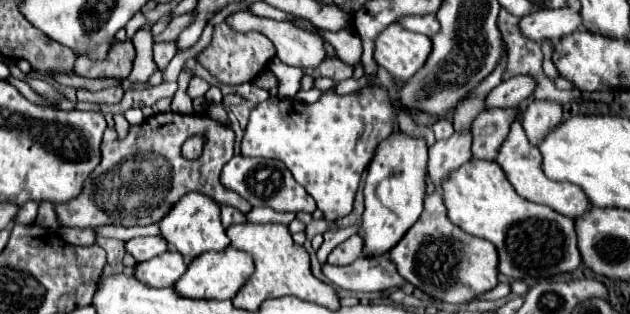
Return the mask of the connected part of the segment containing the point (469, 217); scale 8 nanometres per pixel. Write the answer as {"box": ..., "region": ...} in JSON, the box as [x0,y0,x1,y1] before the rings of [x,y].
{"box":[440,160,582,278],"region":[[[468,160],[440,184],[448,218],[472,236],[492,242],[498,250],[500,272],[514,278],[552,278],[556,274],[574,272],[582,258],[576,246],[574,220],[556,214],[544,204],[520,198],[502,168],[492,160]]]}

